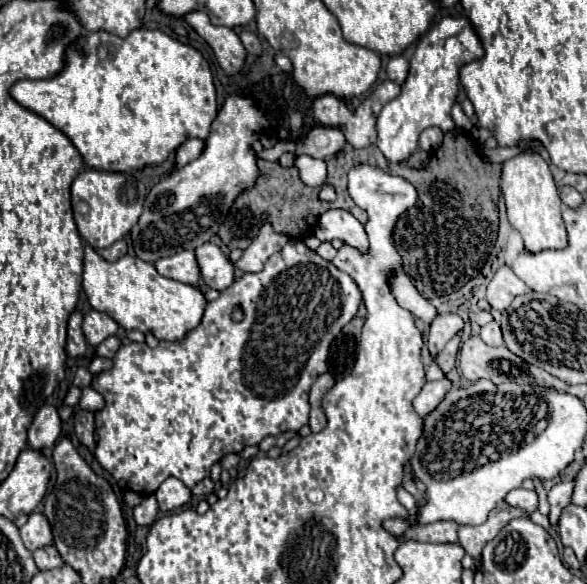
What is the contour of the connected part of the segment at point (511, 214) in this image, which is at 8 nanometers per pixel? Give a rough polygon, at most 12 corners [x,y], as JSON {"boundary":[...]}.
{"boundary":[[503,164],[501,192],[525,250],[567,248],[549,164]]}

